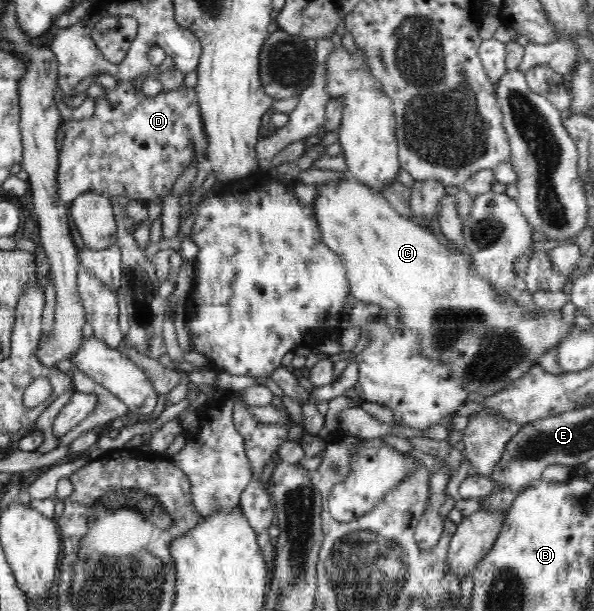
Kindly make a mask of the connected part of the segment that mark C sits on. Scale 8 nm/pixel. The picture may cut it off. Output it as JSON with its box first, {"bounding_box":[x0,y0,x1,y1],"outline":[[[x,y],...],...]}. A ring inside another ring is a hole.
{"bounding_box":[312,176,575,399],"outline":[[[347,176],[342,178],[339,182],[326,182],[326,185],[317,187],[318,199],[314,201],[312,207],[314,217],[316,218],[319,230],[321,231],[322,241],[326,244],[326,247],[337,253],[346,266],[348,284],[350,284],[351,297],[354,300],[360,300],[365,303],[371,303],[379,305],[380,310],[386,309],[386,311],[392,311],[392,309],[399,309],[398,323],[406,328],[411,329],[415,333],[419,334],[421,338],[420,354],[426,356],[428,360],[441,361],[444,366],[448,366],[452,370],[452,374],[456,378],[460,378],[462,382],[462,388],[468,393],[481,393],[484,399],[491,395],[497,394],[501,389],[506,389],[510,384],[514,383],[518,378],[526,375],[536,363],[537,359],[544,352],[553,347],[559,347],[562,345],[562,341],[566,337],[570,337],[570,331],[574,329],[575,323],[564,323],[561,319],[561,309],[546,309],[539,308],[538,311],[527,311],[523,305],[518,302],[510,302],[505,300],[499,295],[495,288],[492,287],[492,283],[484,278],[481,278],[474,269],[474,265],[470,263],[463,254],[451,253],[443,244],[438,242],[438,239],[428,229],[423,229],[422,226],[418,226],[416,222],[412,222],[410,218],[406,218],[404,214],[396,212],[385,199],[384,196],[377,195],[372,187],[363,185],[362,182]]]}

